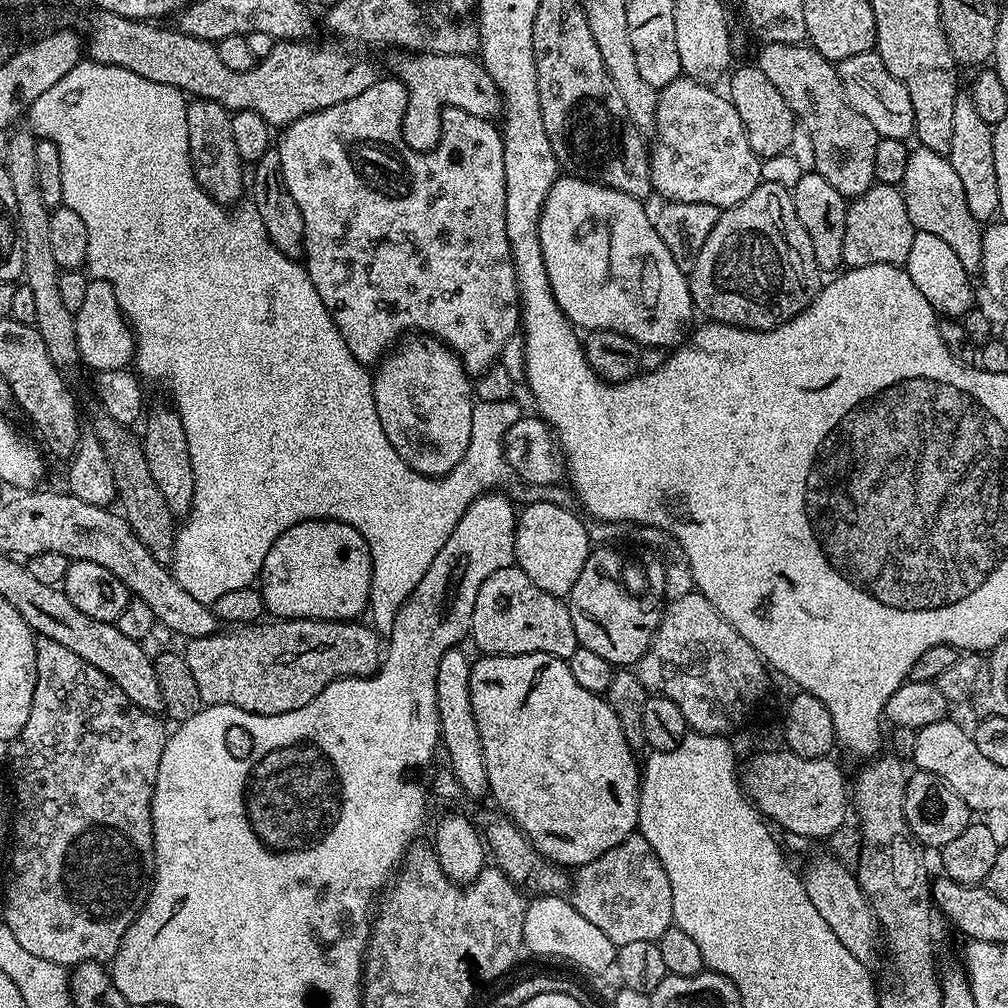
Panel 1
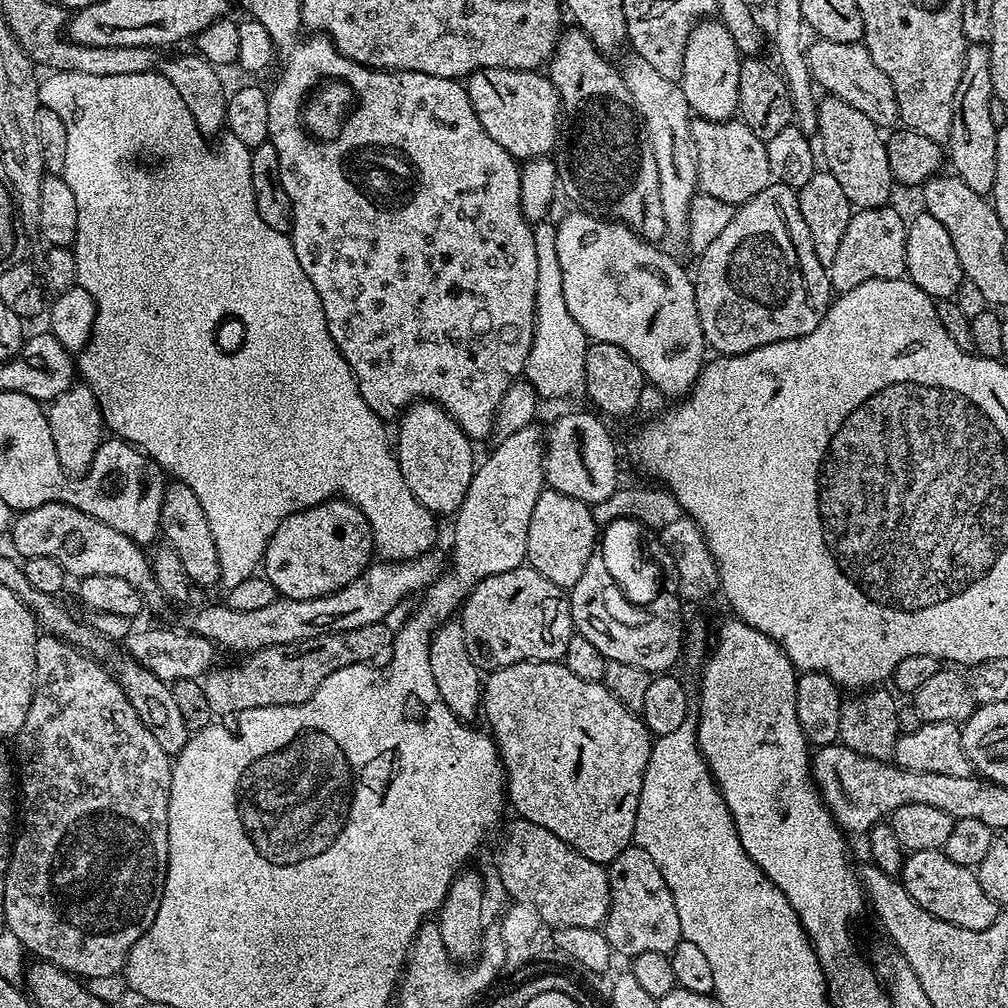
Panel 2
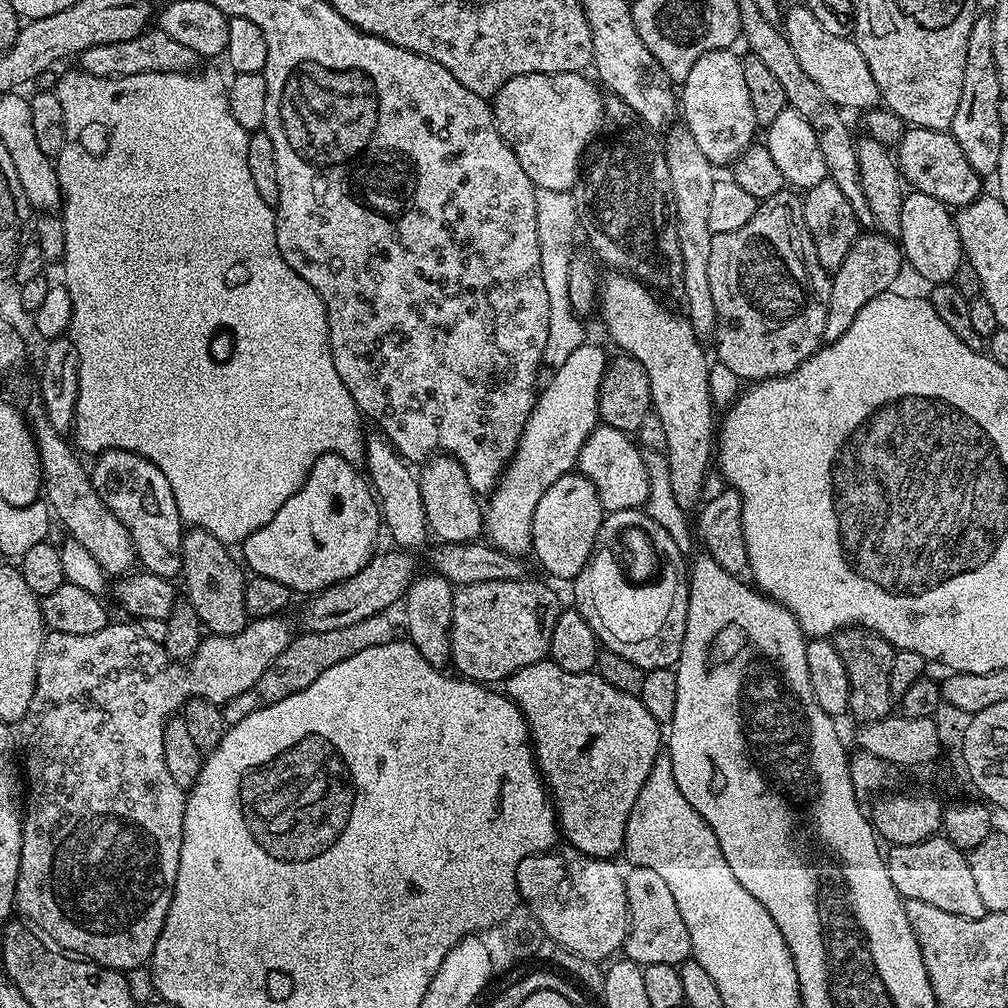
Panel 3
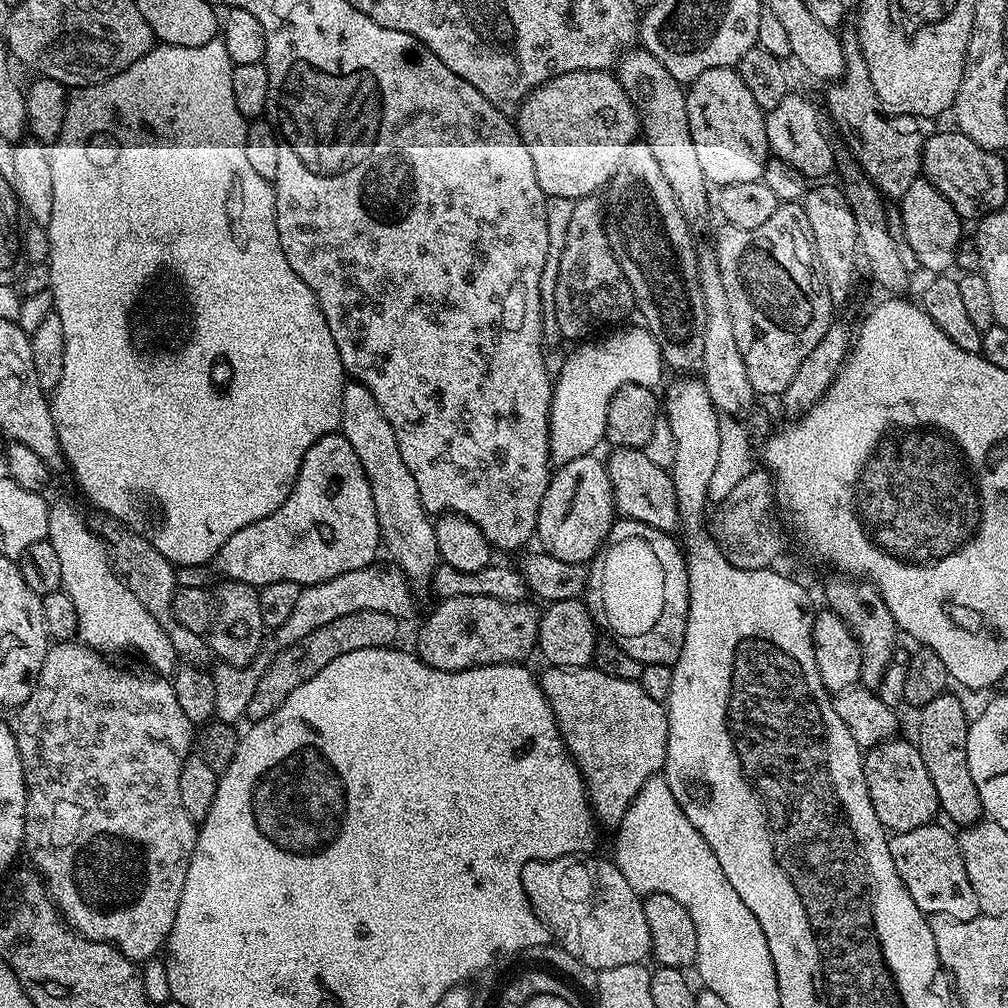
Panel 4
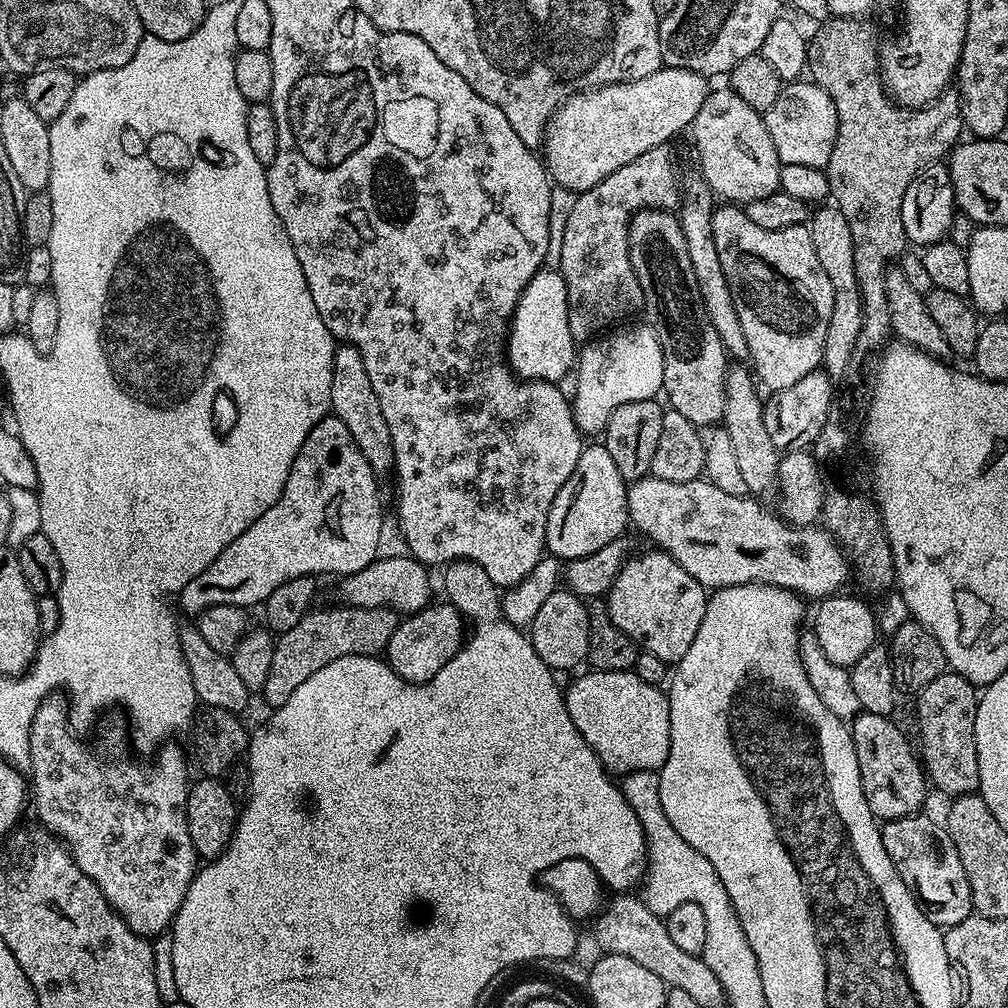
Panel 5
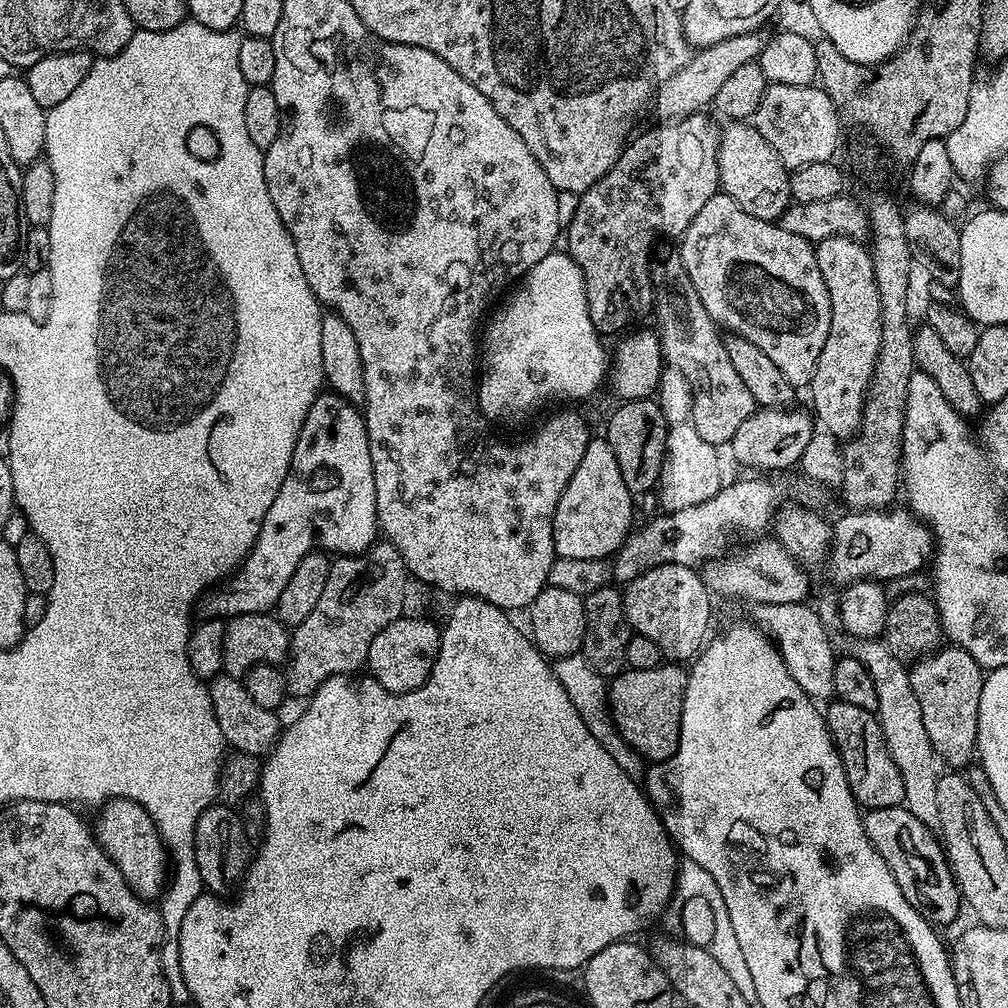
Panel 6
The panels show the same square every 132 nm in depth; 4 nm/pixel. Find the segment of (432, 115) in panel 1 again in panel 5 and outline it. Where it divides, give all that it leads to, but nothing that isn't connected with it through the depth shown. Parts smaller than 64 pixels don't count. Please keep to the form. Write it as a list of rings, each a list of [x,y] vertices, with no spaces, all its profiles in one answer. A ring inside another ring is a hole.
[[[662,66],[654,74],[650,74],[646,78],[638,78],[630,82],[622,82],[621,84],[603,84],[601,88],[588,88],[585,92],[576,92],[573,96],[569,96],[563,104],[557,108],[555,114],[548,120],[548,125],[544,131],[544,143],[542,145],[542,159],[544,167],[548,170],[548,175],[555,187],[565,188],[577,194],[590,190],[594,186],[598,186],[598,182],[602,182],[602,178],[606,178],[610,174],[614,174],[618,170],[622,170],[622,166],[626,166],[626,162],[634,162],[634,158],[642,158],[642,154],[646,154],[646,150],[654,150],[655,148],[665,147],[680,131],[691,129],[694,118],[698,114],[698,110],[702,110],[702,102],[708,97],[710,91],[709,77],[702,75],[701,72],[691,72],[690,70],[682,70],[681,68],[670,68]]]

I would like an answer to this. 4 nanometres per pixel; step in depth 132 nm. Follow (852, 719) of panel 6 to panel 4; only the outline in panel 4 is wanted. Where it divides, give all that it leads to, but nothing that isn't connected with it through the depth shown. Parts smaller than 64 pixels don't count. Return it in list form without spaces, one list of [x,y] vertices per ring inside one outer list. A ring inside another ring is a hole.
[[[890,739],[864,752],[866,790],[870,794],[874,814],[878,814],[878,822],[882,822],[884,829],[892,834],[918,830],[918,826],[933,823],[940,812],[938,794],[934,790],[934,782],[930,782],[919,747],[911,739],[900,739]]]

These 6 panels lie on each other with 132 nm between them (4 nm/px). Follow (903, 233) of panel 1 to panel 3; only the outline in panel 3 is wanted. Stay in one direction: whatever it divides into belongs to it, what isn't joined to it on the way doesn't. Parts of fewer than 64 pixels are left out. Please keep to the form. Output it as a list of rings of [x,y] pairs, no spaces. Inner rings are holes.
[[[868,230],[856,237],[854,246],[850,246],[850,254],[846,254],[842,266],[831,273],[832,297],[826,310],[825,341],[831,342],[842,338],[846,330],[850,330],[850,322],[858,318],[858,310],[866,306],[874,297],[881,296],[893,287],[892,284],[900,276],[900,267],[905,267],[903,251],[893,237],[881,234],[876,230]]]

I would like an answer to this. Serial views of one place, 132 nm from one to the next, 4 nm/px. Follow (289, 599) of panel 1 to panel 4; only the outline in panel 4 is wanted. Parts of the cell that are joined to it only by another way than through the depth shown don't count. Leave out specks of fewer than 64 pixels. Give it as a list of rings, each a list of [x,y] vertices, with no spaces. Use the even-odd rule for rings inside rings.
[[[331,432],[318,438],[318,442],[306,450],[298,478],[286,502],[282,502],[274,514],[258,522],[250,522],[250,526],[242,526],[242,530],[230,534],[218,550],[214,567],[221,572],[219,575],[223,579],[237,580],[257,590],[270,582],[294,582],[303,586],[326,582],[330,578],[338,578],[338,574],[364,568],[377,559],[376,551],[379,553],[381,548],[378,514],[374,514],[374,494],[370,494],[370,482],[366,482],[362,462],[358,462],[354,446],[346,442],[343,434]]]

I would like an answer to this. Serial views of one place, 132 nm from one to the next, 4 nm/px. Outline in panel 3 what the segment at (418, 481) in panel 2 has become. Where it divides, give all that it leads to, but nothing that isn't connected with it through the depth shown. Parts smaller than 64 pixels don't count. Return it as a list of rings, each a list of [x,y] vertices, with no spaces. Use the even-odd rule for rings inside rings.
[[[436,454],[423,461],[419,469],[422,506],[426,510],[428,530],[437,541],[445,544],[466,544],[475,541],[485,531],[485,513],[479,504],[478,494],[470,486],[466,470],[447,454]]]

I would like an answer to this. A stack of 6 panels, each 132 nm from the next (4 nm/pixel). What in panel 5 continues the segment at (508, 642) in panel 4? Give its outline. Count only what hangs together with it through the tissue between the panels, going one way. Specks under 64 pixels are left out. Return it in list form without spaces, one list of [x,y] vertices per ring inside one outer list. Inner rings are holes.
[[[429,603],[428,607],[423,608],[421,612],[405,615],[397,623],[394,634],[390,634],[390,642],[386,649],[386,659],[389,666],[394,670],[394,674],[398,674],[410,684],[424,684],[428,680],[432,680],[434,674],[438,674],[438,670],[442,670],[442,666],[446,666],[446,662],[450,662],[450,658],[454,658],[454,654],[458,654],[458,650],[464,647],[466,620],[462,615],[461,609],[457,605],[456,609],[452,604],[436,603]]]

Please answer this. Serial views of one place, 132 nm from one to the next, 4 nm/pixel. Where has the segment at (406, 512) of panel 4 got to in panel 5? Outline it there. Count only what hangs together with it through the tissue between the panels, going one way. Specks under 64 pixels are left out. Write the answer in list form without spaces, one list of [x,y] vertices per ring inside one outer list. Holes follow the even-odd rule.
[[[340,344],[334,354],[334,370],[330,378],[330,412],[344,423],[346,430],[350,430],[358,450],[362,450],[362,458],[366,458],[377,477],[384,478],[387,472],[389,475],[394,468],[390,426],[386,426],[378,394],[374,394],[374,386],[370,383],[370,374],[366,374],[366,362],[362,362],[362,354],[358,354],[352,344]]]

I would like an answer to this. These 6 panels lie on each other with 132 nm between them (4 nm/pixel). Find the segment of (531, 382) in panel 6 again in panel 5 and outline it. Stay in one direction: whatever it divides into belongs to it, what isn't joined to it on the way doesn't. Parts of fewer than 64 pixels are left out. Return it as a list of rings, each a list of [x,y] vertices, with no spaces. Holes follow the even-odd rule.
[[[538,271],[534,278],[530,278],[526,290],[522,290],[508,329],[506,359],[521,380],[557,382],[573,371],[578,359],[578,342],[570,334],[566,282],[559,271],[548,271]]]

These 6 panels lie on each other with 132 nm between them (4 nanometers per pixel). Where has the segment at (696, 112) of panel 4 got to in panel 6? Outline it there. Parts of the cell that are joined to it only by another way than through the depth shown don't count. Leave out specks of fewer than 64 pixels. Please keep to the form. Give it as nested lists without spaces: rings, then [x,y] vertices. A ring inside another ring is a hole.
[[[732,122],[720,133],[720,149],[718,150],[718,168],[720,170],[720,187],[746,214],[754,214],[754,218],[762,218],[773,222],[788,205],[793,203],[790,194],[790,170],[778,158],[774,146],[758,134],[758,130],[748,122]]]

